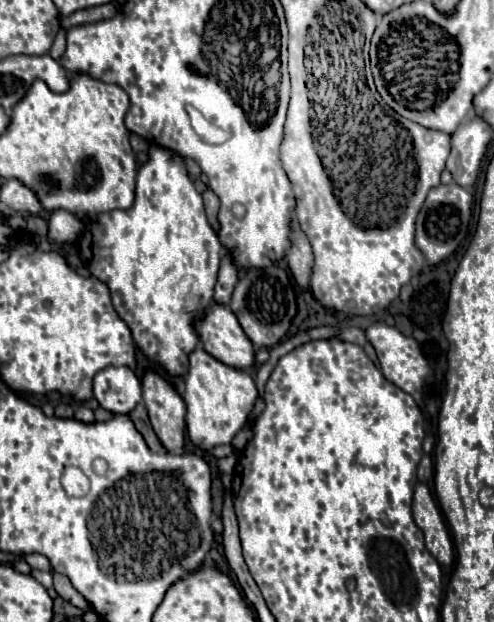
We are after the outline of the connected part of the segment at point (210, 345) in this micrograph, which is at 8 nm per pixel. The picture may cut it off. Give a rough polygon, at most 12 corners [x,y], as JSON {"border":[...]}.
{"border":[[229,307],[197,321],[205,351],[235,369],[255,365],[253,343]]}

